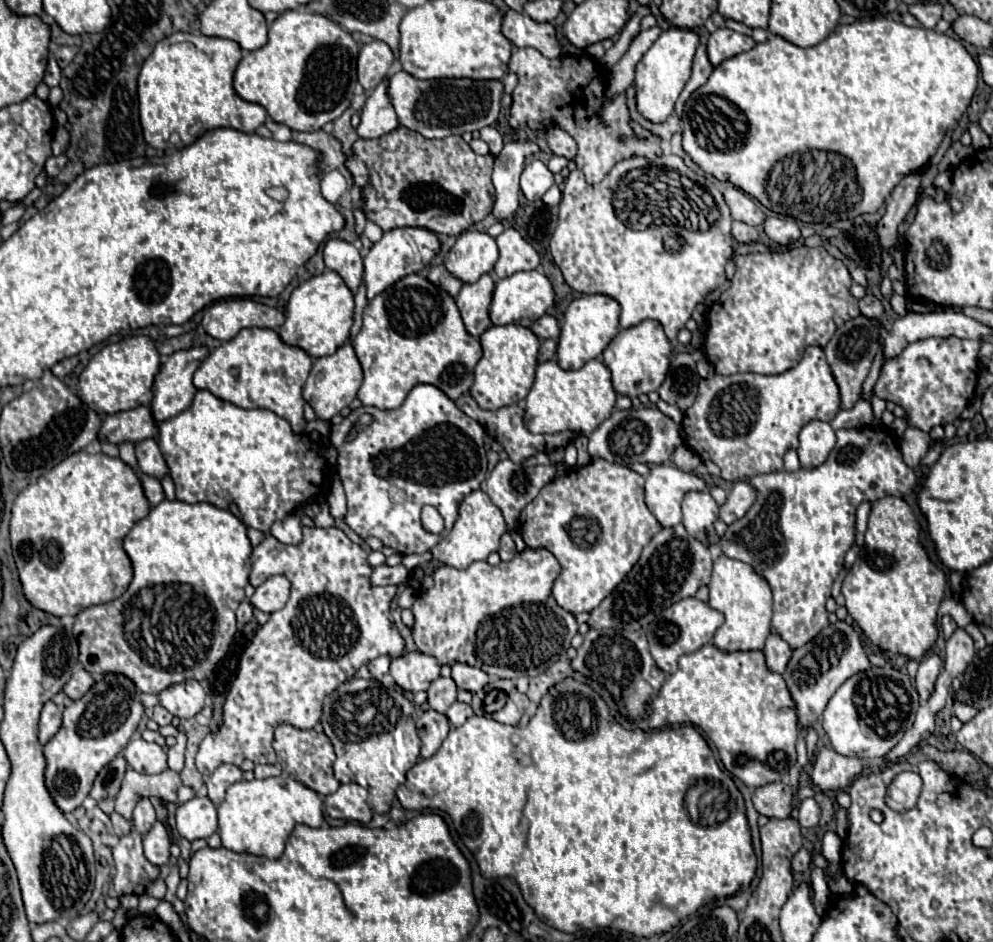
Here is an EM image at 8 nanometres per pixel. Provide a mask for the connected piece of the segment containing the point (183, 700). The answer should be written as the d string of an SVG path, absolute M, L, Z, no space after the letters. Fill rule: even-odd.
M196 679L174 683L160 693L160 705L180 719L190 719L204 707L206 693Z

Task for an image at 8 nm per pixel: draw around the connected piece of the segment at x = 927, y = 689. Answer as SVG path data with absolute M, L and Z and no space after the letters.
M930 653L926 659L920 661L920 667L916 673L916 689L918 689L922 701L928 701L928 697L932 695L940 667L942 667L942 661L936 653Z

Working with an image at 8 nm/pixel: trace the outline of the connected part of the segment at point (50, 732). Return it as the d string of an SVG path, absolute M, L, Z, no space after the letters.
M48 701L42 709L42 715L40 715L40 743L46 745L60 729L62 725L62 711L52 703Z

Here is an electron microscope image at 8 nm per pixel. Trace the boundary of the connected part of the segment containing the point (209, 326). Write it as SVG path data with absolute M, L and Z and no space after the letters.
M250 297L230 298L210 305L208 311L204 313L202 325L212 337L220 341L228 341L236 337L238 331L244 327L276 329L284 323L284 319L286 317L282 311L258 303Z

